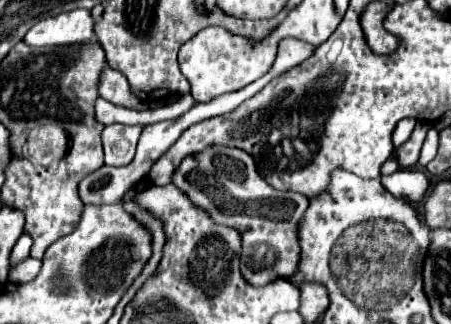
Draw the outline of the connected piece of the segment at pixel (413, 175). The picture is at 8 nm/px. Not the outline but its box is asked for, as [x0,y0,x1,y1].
[381,169,429,203]

